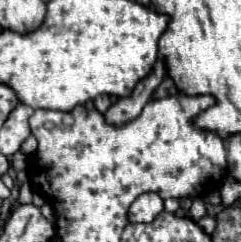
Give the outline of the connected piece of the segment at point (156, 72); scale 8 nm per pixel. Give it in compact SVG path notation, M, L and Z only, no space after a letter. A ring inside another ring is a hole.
M159 59L155 63L151 75L145 77L143 81L139 81L139 85L133 89L133 93L131 93L129 99L119 99L115 105L111 105L107 109L107 113L103 115L105 121L109 125L125 125L125 123L133 121L135 117L139 117L139 113L143 111L145 103L149 101L153 89L163 81L163 75L165 75L165 65Z

